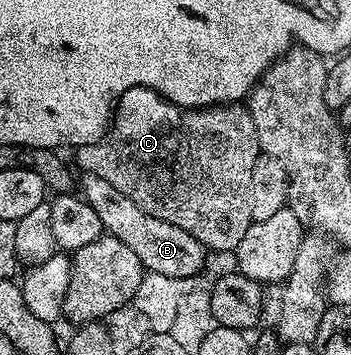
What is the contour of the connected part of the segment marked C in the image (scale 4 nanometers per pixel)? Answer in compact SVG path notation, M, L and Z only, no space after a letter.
M157 93L123 95L106 134L100 137L100 141L79 147L76 151L78 163L85 174L108 181L112 189L136 201L144 213L160 217L160 221L180 225L180 229L192 233L192 237L211 252L233 252L240 245L240 237L248 233L250 224L254 222L250 190L252 168L256 166L259 154L258 134L249 106L236 102L183 109Z

